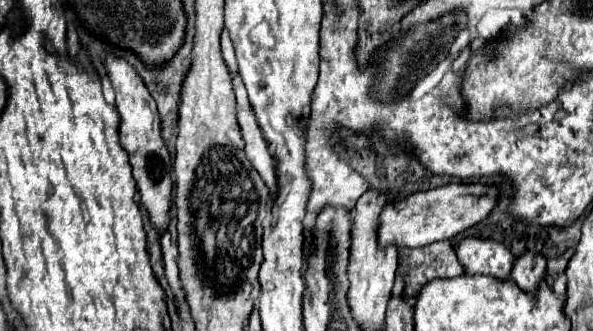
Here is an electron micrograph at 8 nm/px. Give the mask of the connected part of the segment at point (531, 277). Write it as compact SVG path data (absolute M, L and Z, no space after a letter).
M525 251L521 257L515 259L511 269L511 279L523 289L523 291L535 291L539 281L545 279L545 257L541 253L529 253Z

